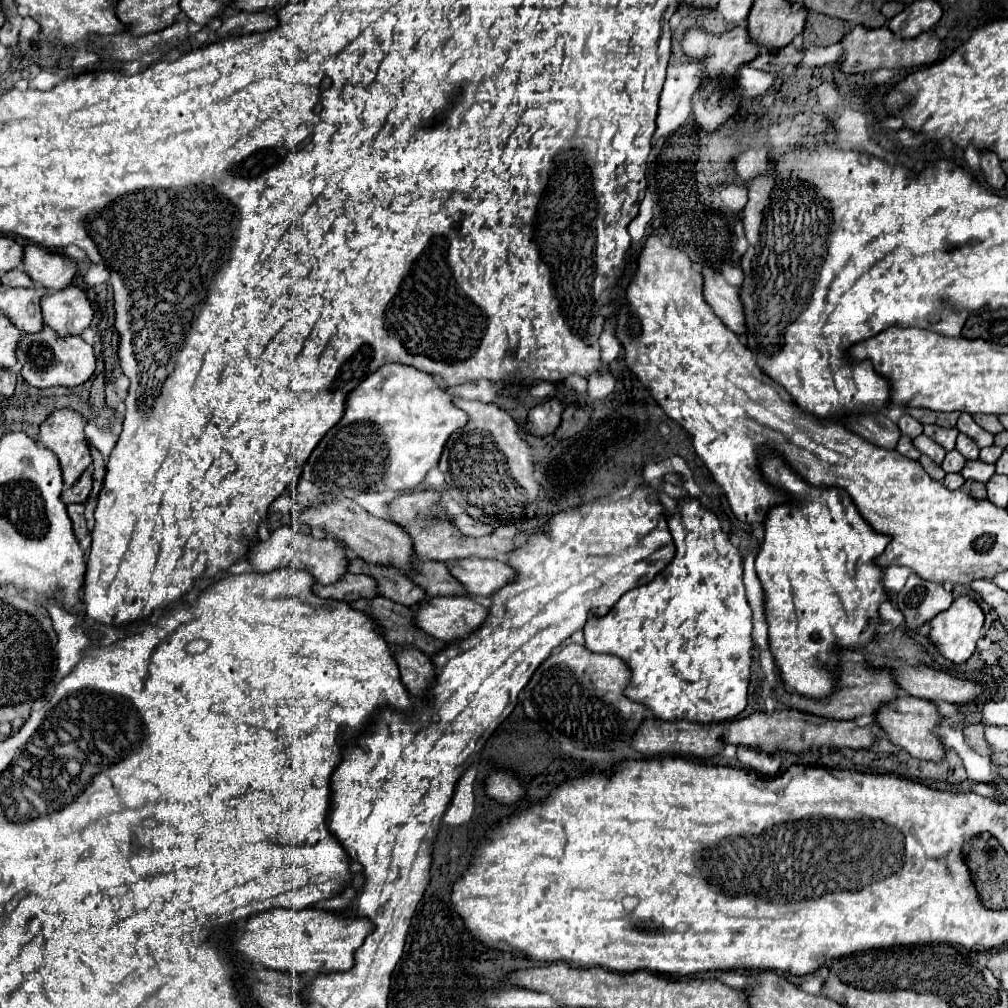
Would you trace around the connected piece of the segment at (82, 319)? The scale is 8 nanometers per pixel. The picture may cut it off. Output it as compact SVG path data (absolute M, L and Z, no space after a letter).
M69 286L53 294L49 292L41 300L41 310L45 324L51 326L61 338L83 334L95 318L87 294L77 286Z

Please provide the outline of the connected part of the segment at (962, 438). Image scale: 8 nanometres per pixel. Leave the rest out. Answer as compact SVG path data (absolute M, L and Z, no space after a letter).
M959 434L957 436L957 446L955 446L965 458L969 458L969 460L977 460L979 458L979 446L969 438L969 436L965 436L965 434Z

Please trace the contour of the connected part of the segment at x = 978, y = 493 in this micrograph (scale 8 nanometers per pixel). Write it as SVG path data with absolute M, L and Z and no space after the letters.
M965 480L965 484L961 486L961 490L963 490L965 494L973 496L973 498L979 498L979 500L987 498L987 494L985 494L985 484L981 484L981 482L971 482L971 480Z

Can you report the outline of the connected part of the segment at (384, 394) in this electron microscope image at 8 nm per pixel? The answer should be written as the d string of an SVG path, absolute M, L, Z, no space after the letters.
M383 364L347 396L343 418L311 452L301 476L315 482L321 490L343 492L347 498L361 492L413 490L425 480L427 472L439 464L449 434L459 430L463 424L467 424L467 414L453 406L453 396L445 388L437 386L433 374L415 370L413 366Z

